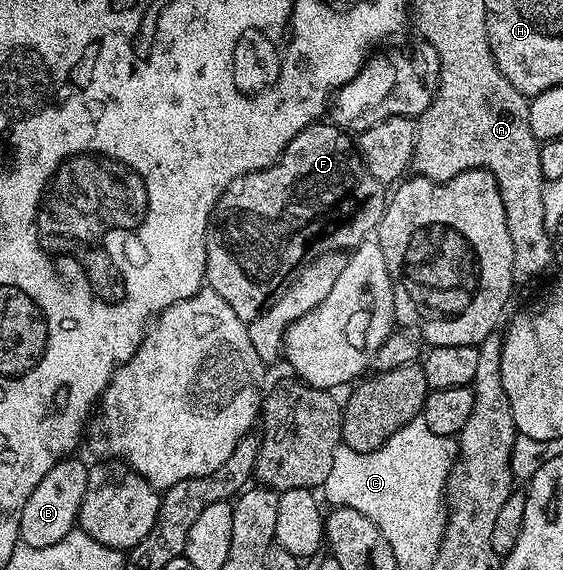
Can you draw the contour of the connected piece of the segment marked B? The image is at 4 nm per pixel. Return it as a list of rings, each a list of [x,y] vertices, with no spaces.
[[[76,458],[59,460],[54,470],[50,470],[50,474],[46,474],[46,478],[42,478],[38,486],[34,486],[34,494],[26,498],[20,523],[21,544],[35,548],[54,546],[54,542],[62,542],[62,538],[66,538],[66,534],[70,534],[77,527],[82,498],[86,498],[89,465],[72,459]]]

